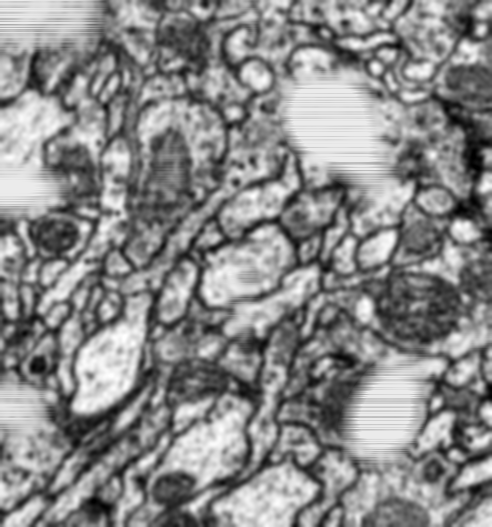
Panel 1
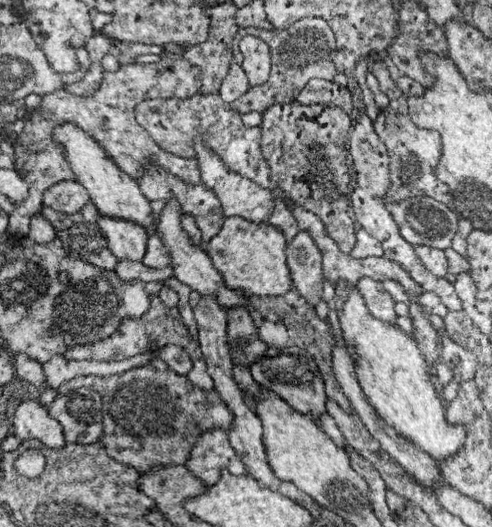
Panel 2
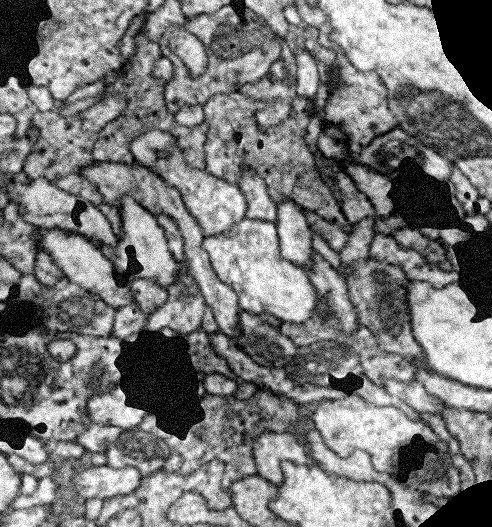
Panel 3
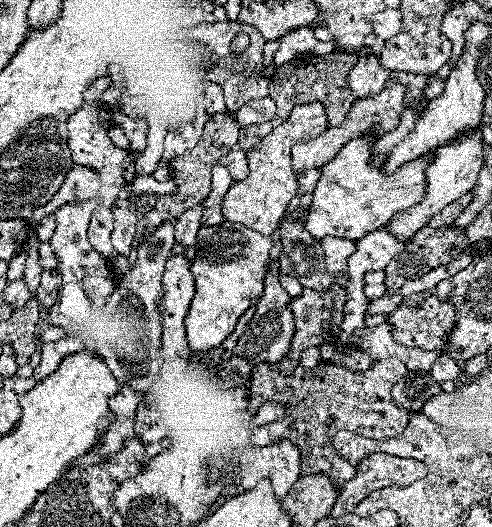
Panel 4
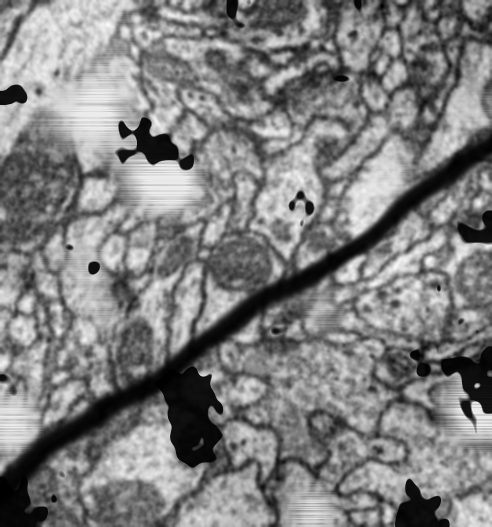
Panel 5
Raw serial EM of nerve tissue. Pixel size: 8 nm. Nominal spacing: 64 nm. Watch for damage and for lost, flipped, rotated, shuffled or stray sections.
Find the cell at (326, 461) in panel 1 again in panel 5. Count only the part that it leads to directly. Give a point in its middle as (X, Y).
(286, 492)

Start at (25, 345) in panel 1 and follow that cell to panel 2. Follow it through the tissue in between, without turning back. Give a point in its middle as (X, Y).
(457, 326)

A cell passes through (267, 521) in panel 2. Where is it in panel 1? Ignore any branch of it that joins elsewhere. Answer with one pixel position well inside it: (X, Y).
(254, 517)

